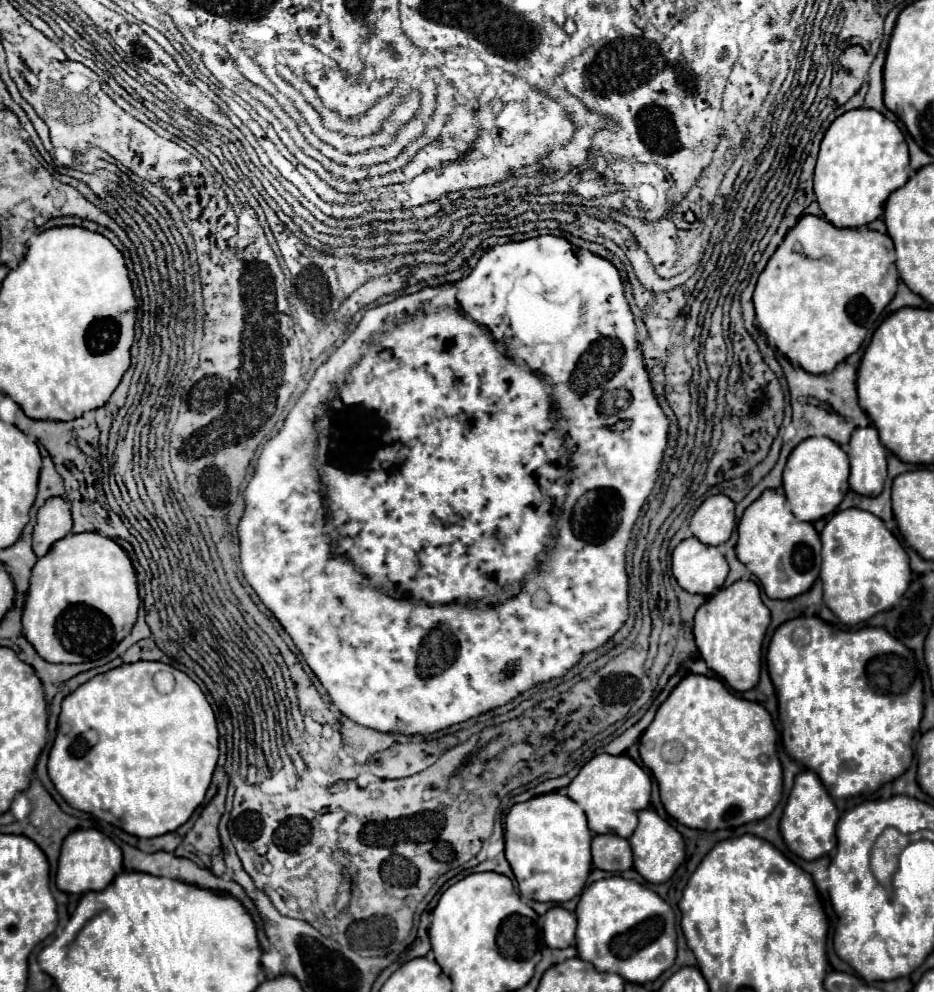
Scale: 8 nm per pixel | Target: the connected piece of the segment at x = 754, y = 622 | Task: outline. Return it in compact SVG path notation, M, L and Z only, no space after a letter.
M738 580L712 594L694 616L694 638L708 668L738 692L750 690L760 678L762 640L770 624L770 610L760 598L760 588L752 580Z

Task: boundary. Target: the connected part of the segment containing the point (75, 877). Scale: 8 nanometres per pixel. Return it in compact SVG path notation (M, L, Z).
M74 830L66 836L58 860L56 886L68 894L82 894L88 890L104 890L116 874L122 872L122 850L100 830Z

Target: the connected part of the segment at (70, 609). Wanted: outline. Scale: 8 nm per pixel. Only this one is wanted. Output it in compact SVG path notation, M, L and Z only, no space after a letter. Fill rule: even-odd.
M98 532L68 534L32 568L22 632L46 662L90 662L106 656L130 634L138 606L136 570L126 550Z

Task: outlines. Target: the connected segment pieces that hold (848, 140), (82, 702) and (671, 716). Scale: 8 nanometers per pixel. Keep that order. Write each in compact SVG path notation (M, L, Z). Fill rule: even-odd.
M854 108L838 116L826 130L813 189L828 222L838 228L860 228L884 214L884 202L890 192L904 186L912 173L902 130L884 114L872 112L872 108Z
M134 662L134 664L122 664L114 670L108 670L104 674L98 674L94 678L90 678L86 684L82 684L80 688L76 688L72 694L68 694L62 702L62 712L60 712L60 718L58 718L58 734L56 734L56 740L54 740L54 746L50 750L50 760L48 760L48 774L56 786L56 790L62 794L62 798L76 810L82 810L82 812L88 812L104 822L110 822L118 828L122 828L124 832L128 834L134 834L138 838L154 838L154 836L162 836L166 832L174 832L176 828L180 828L184 822L188 822L188 818L194 814L194 810L202 804L204 796L206 796L206 790L210 786L210 780L212 780L212 774L214 774L214 768L216 768L216 762L218 762L218 724L216 724L216 716L214 716L214 710L212 706L208 704L204 692L200 690L200 686L190 678L186 676L182 670L170 666L170 664L164 664L164 662ZM158 670L170 670L176 678L176 686L170 694L160 694L154 686L154 674Z
M688 674L682 678L660 704L652 724L642 734L640 756L660 786L660 800L666 812L688 828L738 828L766 818L782 798L782 766L776 754L776 728L772 716L762 704L736 698L718 678L702 674ZM668 742L678 742L680 748L666 750Z

